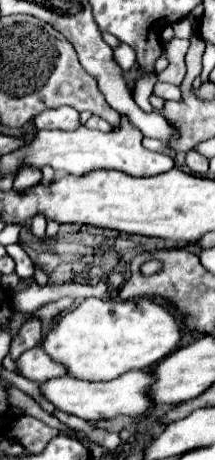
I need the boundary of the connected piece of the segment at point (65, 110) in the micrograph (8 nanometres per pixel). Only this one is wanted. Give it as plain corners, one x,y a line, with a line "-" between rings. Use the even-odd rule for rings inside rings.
69,106
45,110
35,118
35,126
39,130
75,130
77,126
81,126
79,112

